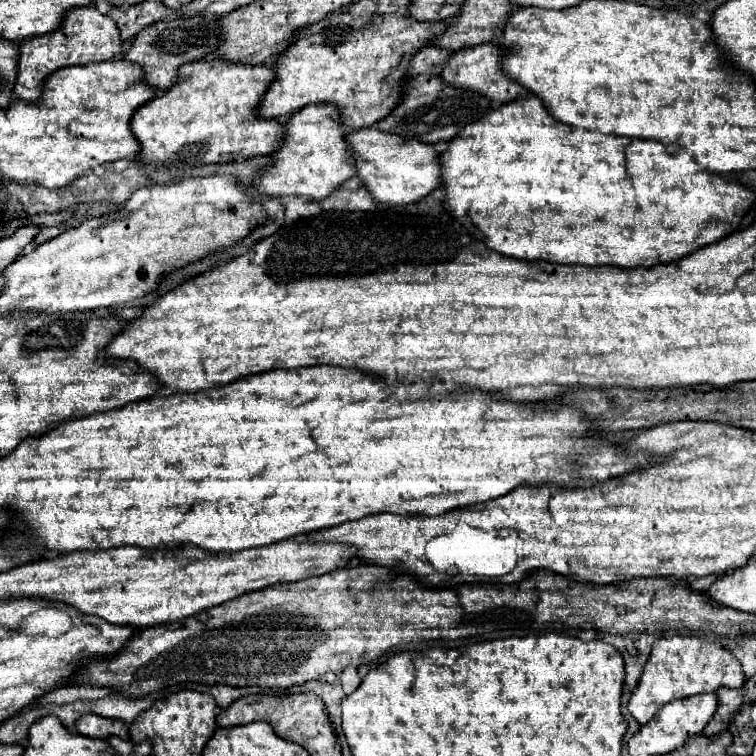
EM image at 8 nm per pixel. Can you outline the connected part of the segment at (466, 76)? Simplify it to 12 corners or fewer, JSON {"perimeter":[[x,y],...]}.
{"perimeter":[[496,44],[468,46],[440,72],[446,86],[510,102],[526,90],[500,70]]}

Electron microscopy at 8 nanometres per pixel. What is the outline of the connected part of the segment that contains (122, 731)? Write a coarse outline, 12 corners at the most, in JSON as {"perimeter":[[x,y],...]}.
{"perimeter":[[84,714],[76,730],[92,738],[130,740],[128,724]]}

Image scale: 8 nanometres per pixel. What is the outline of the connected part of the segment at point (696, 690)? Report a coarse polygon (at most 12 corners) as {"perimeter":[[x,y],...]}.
{"perimeter":[[702,636],[658,638],[628,712],[740,688],[734,654]]}

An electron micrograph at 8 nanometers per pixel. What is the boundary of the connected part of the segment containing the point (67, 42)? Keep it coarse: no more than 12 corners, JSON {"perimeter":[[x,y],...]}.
{"perimeter":[[98,8],[64,14],[54,32],[22,40],[14,94],[40,98],[48,74],[122,54]]}

